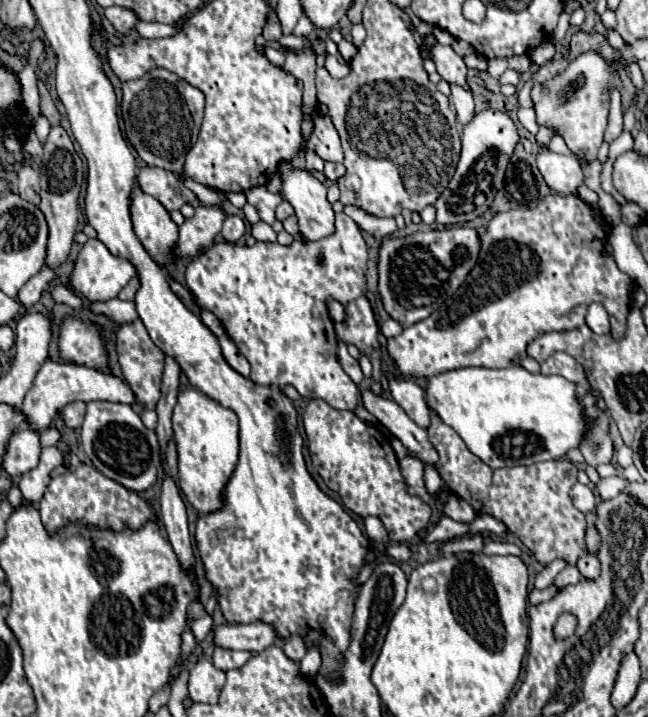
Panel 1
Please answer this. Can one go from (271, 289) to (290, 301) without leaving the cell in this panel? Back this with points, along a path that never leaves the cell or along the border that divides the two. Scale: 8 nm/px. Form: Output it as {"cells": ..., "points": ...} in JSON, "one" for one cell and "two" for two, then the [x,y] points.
{"cells":"one","points":[[281,292]]}

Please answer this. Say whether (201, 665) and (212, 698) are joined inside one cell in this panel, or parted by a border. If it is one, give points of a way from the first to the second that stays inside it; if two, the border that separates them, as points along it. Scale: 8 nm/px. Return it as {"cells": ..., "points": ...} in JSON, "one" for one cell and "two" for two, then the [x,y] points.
{"cells":"one","points":[[207,682]]}

